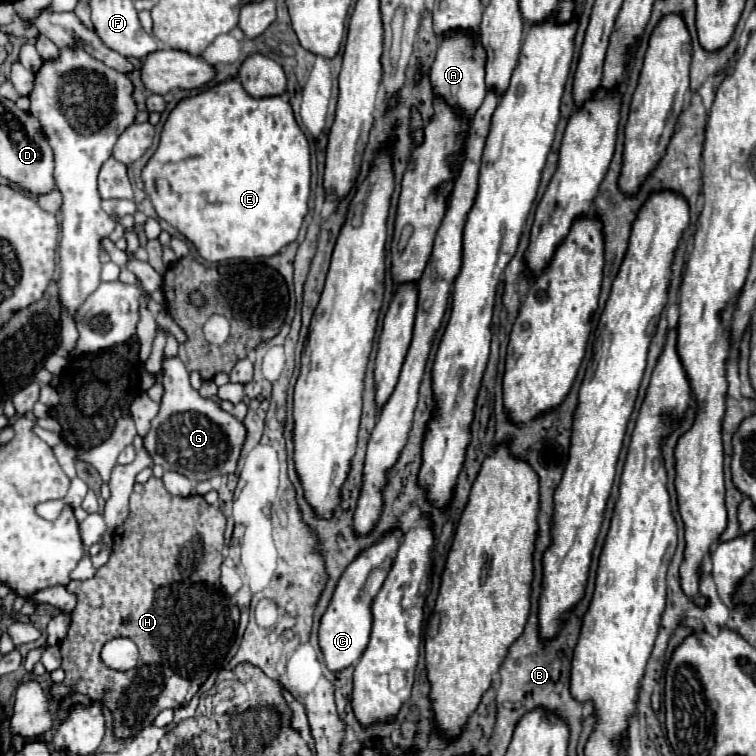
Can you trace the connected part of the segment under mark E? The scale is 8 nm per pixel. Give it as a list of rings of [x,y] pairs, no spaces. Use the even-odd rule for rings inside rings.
[[[250,54],[242,62],[242,66],[238,70],[238,78],[224,80],[224,82],[212,86],[212,88],[202,90],[200,94],[194,94],[194,96],[188,96],[188,98],[180,100],[176,104],[176,108],[170,112],[170,116],[168,116],[164,128],[162,128],[160,144],[158,144],[156,152],[152,154],[152,158],[148,160],[148,164],[142,170],[144,192],[152,200],[156,214],[162,220],[166,220],[168,224],[172,224],[174,228],[178,228],[196,246],[198,254],[204,260],[208,260],[208,262],[220,262],[220,260],[232,260],[232,258],[258,258],[258,256],[274,256],[274,254],[278,254],[278,252],[284,250],[286,244],[296,240],[298,230],[300,230],[300,226],[304,222],[304,216],[308,212],[308,198],[310,198],[310,146],[308,146],[308,140],[306,140],[304,132],[296,124],[296,118],[294,118],[290,102],[282,100],[282,96],[280,96],[280,94],[286,92],[286,76],[284,76],[282,66],[278,62],[274,62],[272,58],[266,58],[262,54]]]

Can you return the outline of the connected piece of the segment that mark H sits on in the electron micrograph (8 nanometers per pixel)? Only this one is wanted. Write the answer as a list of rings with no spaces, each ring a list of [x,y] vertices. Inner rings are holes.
[[[150,478],[146,484],[134,484],[134,492],[130,496],[130,514],[126,518],[126,522],[120,526],[118,532],[114,532],[114,548],[112,548],[112,554],[108,558],[108,562],[94,574],[94,578],[90,580],[72,580],[66,590],[70,594],[76,596],[78,604],[76,608],[72,610],[70,618],[72,618],[72,624],[70,624],[70,630],[68,630],[68,636],[60,642],[60,652],[62,652],[62,670],[66,672],[66,678],[64,682],[60,684],[52,684],[50,692],[54,698],[64,698],[68,696],[70,692],[80,692],[80,694],[86,694],[90,700],[100,700],[108,710],[112,710],[112,716],[114,716],[114,724],[112,724],[112,732],[114,732],[114,738],[116,740],[126,740],[126,738],[132,738],[136,734],[140,734],[140,730],[144,726],[150,726],[154,722],[154,718],[158,716],[158,712],[170,708],[170,710],[176,710],[176,708],[182,708],[182,706],[188,706],[188,702],[192,700],[192,696],[200,690],[200,686],[208,680],[210,672],[214,668],[218,668],[232,642],[234,642],[234,634],[236,634],[236,626],[238,626],[238,618],[240,618],[240,612],[238,608],[232,604],[232,610],[230,610],[230,598],[228,594],[224,592],[222,584],[220,584],[220,564],[222,564],[222,546],[224,546],[224,514],[220,512],[220,508],[214,508],[212,504],[208,504],[202,496],[188,496],[188,498],[176,498],[172,494],[168,494],[168,490],[164,488],[162,480],[160,478]],[[118,636],[128,636],[136,642],[136,646],[140,648],[140,660],[138,660],[138,666],[134,670],[128,670],[128,672],[116,672],[116,670],[110,670],[108,666],[104,666],[104,662],[100,660],[100,650],[102,646],[112,640],[112,638],[118,638]]]

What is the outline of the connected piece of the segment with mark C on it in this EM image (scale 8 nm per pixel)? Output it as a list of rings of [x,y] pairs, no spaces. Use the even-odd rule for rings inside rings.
[[[400,528],[384,532],[378,542],[360,550],[358,556],[352,560],[352,564],[344,570],[344,574],[336,586],[336,592],[332,596],[332,602],[330,602],[326,614],[322,616],[320,632],[318,632],[320,648],[324,654],[326,666],[330,670],[342,670],[346,666],[356,664],[360,660],[364,648],[368,646],[370,628],[372,628],[370,604],[372,604],[374,596],[378,594],[378,590],[382,588],[382,584],[392,568],[398,546],[402,542],[402,534],[404,532]]]

